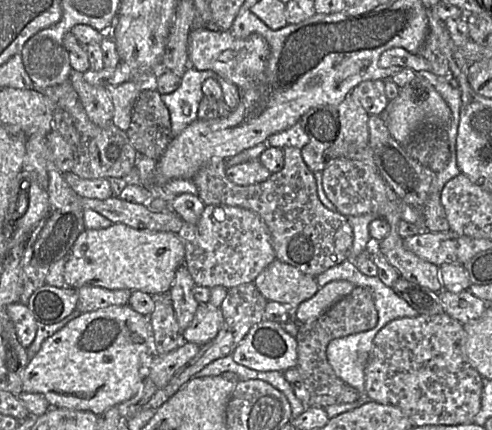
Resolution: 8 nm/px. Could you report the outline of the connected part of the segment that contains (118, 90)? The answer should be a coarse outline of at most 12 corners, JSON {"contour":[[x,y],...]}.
{"contour":[[127,81],[105,88],[114,106],[111,121],[126,131],[143,86]]}

